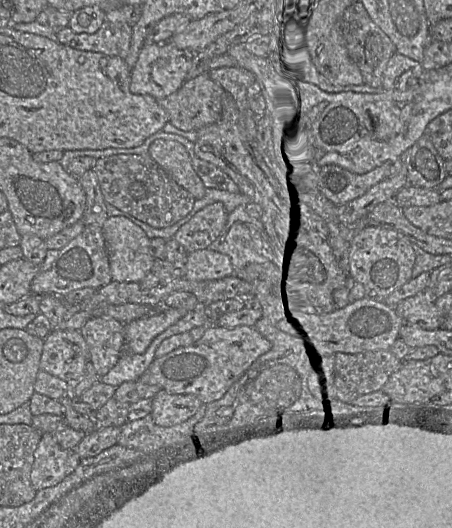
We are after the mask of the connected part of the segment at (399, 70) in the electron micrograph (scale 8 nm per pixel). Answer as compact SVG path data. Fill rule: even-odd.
M395 53L388 61L383 73L382 88L392 90L400 86L402 81L409 81L413 78L415 85L426 70L422 63L419 63L407 56Z

